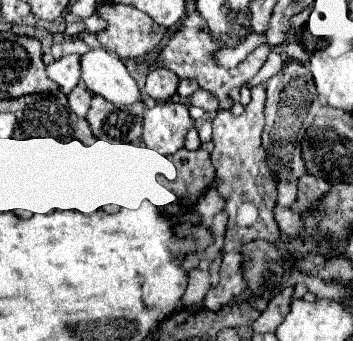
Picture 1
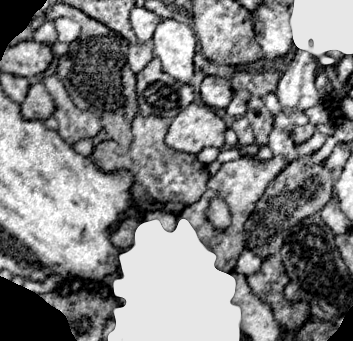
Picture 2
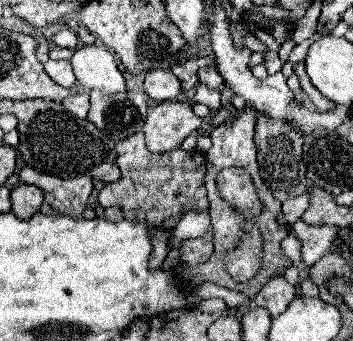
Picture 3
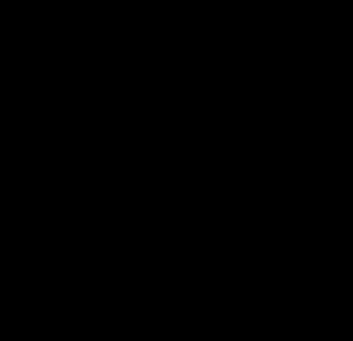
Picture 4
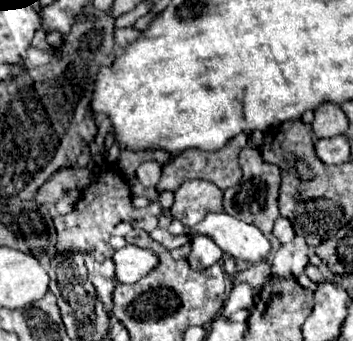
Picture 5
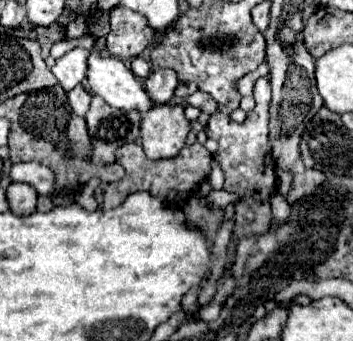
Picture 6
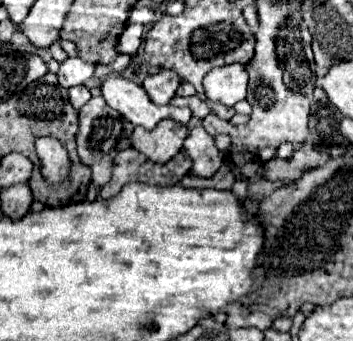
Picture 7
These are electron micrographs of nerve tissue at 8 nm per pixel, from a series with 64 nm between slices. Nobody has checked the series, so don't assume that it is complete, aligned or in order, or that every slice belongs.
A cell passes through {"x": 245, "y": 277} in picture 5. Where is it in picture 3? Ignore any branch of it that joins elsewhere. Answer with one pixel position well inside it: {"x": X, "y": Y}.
{"x": 138, "y": 31}

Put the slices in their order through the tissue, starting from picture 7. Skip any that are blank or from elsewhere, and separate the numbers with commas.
7, 5, 6, 1, 2, 3

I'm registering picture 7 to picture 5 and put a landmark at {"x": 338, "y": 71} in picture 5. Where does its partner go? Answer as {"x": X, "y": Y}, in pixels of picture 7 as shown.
{"x": 3, "y": 247}

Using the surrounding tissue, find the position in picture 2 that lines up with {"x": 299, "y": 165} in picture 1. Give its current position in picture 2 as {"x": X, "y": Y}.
{"x": 278, "y": 239}

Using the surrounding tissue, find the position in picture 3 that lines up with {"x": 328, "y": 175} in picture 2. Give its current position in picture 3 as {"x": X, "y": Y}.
{"x": 301, "y": 84}

